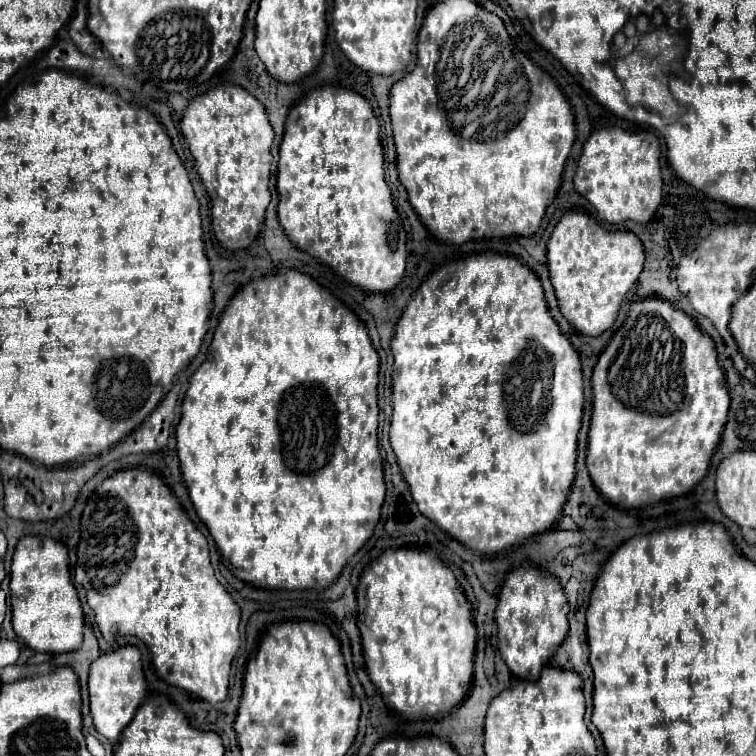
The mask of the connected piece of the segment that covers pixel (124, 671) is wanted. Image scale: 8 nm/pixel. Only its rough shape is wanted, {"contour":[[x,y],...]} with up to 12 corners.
{"contour":[[139,648],[89,668],[95,728],[117,742],[147,694]]}

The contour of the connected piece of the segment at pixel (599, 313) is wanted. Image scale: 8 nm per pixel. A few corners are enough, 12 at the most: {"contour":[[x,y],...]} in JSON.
{"contour":[[567,210],[547,242],[561,314],[613,326],[643,270],[633,232]]}

